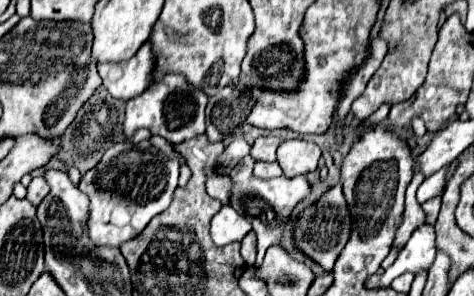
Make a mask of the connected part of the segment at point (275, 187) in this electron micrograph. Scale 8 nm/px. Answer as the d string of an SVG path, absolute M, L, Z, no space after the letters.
M246 156L232 172L230 172L230 180L232 180L232 190L230 190L230 206L244 214L244 216L252 216L252 228L258 236L258 258L254 266L260 266L262 258L266 254L266 250L276 244L282 236L282 224L284 220L290 216L292 208L310 194L310 184L304 176L296 176L296 178L270 178L270 180L262 180L256 178L252 174L254 168L254 160L252 156Z

